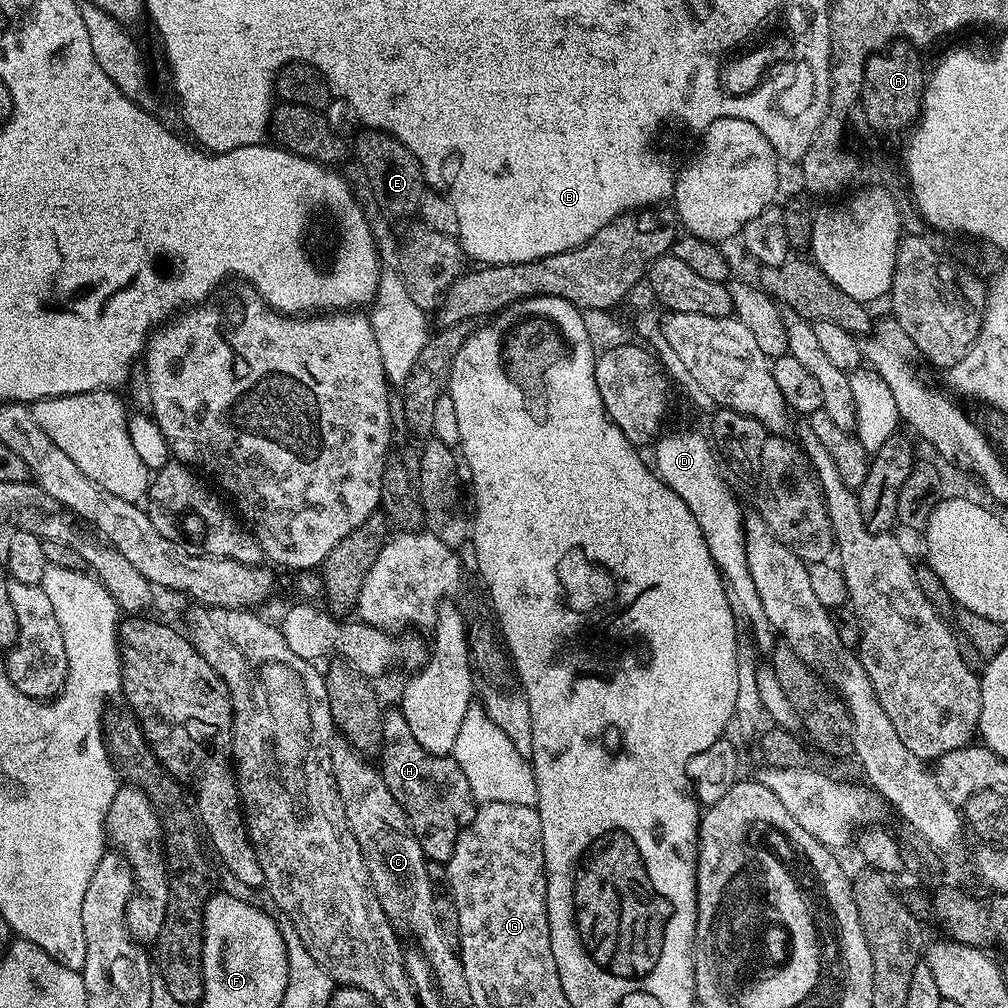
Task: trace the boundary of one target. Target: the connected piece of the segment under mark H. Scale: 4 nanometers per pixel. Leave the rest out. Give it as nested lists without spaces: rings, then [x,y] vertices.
[[[399,710],[385,711],[382,722],[382,746],[378,753],[380,775],[384,777],[390,794],[402,806],[412,824],[424,855],[429,861],[447,865],[454,854],[458,834],[474,818],[478,802],[472,797],[470,782],[451,755],[435,756],[418,744],[410,732],[406,718]]]

